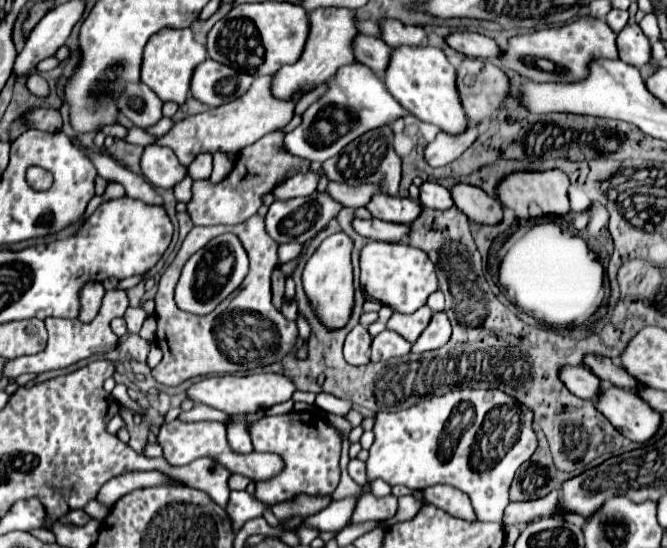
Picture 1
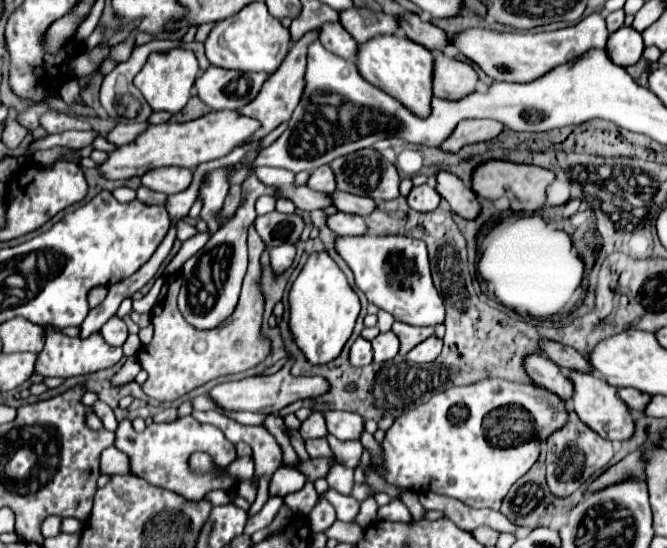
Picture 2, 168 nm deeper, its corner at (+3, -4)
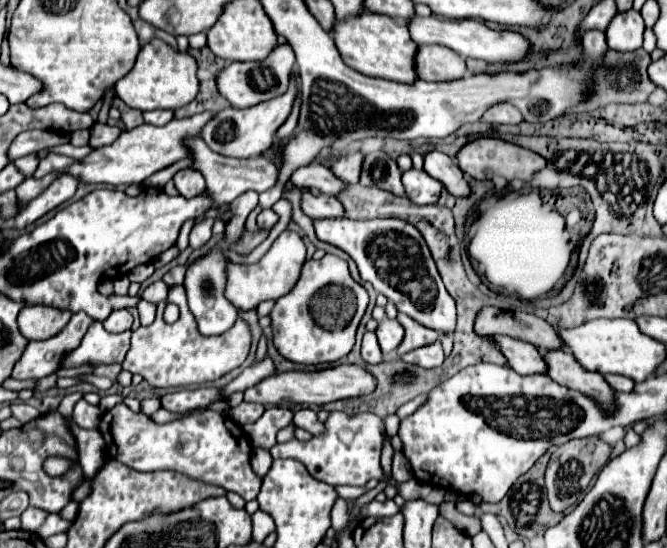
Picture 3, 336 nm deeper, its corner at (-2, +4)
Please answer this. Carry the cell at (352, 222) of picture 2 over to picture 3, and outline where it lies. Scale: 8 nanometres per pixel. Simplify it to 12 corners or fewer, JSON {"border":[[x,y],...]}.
{"border":[[303,194],[301,208],[313,220],[343,218],[337,198]]}

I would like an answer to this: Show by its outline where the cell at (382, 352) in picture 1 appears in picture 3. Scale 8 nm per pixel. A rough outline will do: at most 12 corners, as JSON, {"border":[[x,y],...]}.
{"border":[[383,318],[375,330],[387,356],[403,340],[403,326]]}

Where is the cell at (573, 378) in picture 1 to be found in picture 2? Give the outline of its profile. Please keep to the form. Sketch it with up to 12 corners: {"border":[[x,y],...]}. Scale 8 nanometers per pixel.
{"border":[[528,354],[524,368],[534,384],[570,400],[570,380],[554,362]]}

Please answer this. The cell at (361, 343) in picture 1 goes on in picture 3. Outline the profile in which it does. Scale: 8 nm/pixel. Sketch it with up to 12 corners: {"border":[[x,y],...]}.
{"border":[[365,332],[361,356],[365,362],[383,360],[375,332]]}

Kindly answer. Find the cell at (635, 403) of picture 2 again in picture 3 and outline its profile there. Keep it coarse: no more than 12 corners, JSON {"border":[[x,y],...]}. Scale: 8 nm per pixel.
{"border":[[607,374],[613,390],[631,392],[635,382],[625,376]]}

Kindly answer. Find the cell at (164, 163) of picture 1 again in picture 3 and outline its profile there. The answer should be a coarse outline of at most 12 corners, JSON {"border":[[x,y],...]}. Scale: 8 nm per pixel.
{"border":[[183,168],[173,176],[181,196],[193,198],[205,190],[203,174]]}

